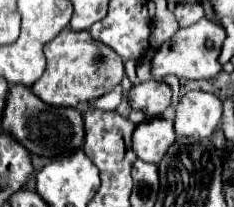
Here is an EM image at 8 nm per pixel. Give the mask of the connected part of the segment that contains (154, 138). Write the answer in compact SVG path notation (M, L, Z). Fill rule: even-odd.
M147 119L135 127L131 145L141 161L159 163L173 141L175 131L171 119Z

